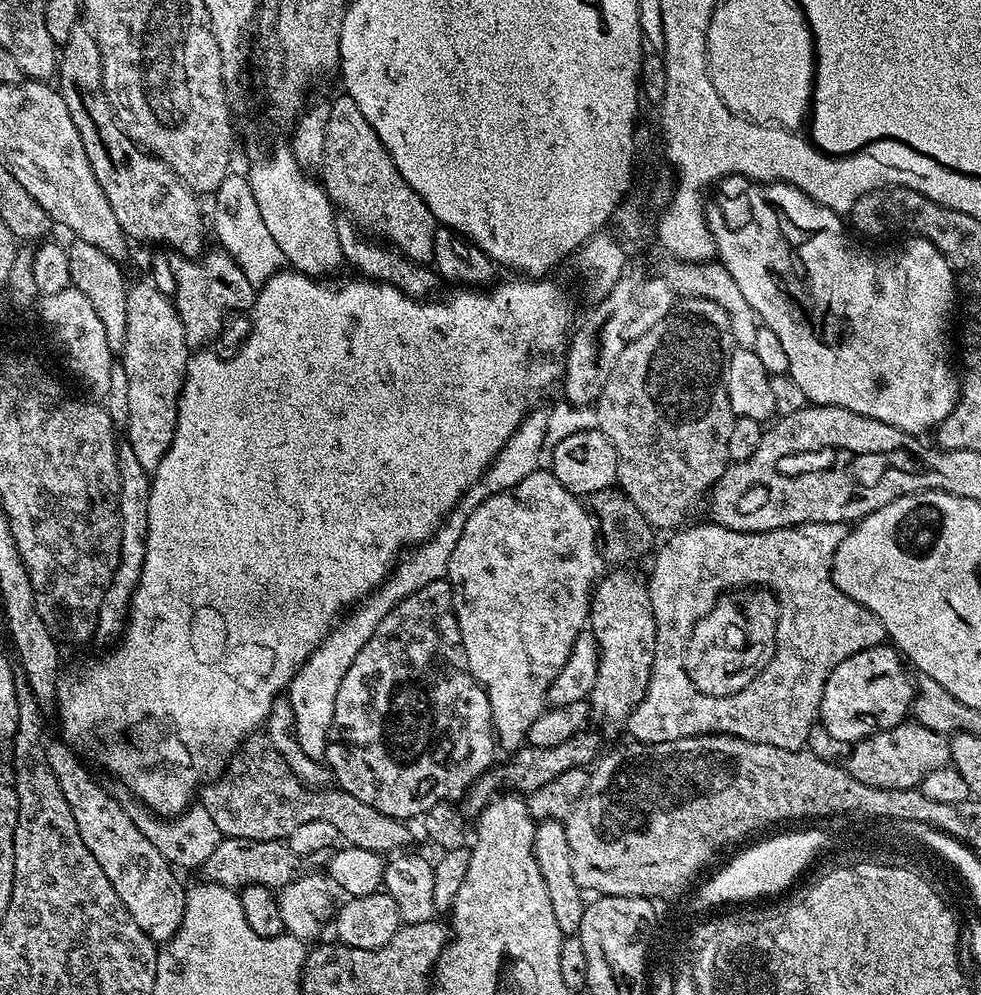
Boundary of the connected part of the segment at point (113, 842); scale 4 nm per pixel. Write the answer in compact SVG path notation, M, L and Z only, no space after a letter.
M63 738L45 739L44 753L50 770L54 770L54 778L58 778L58 787L70 805L70 814L74 814L74 822L78 825L78 834L82 834L82 842L98 866L102 866L102 874L110 878L110 886L114 886L114 894L122 898L122 906L130 910L130 918L142 926L142 930L151 940L165 942L179 930L183 922L185 885L180 880L173 866L158 852L154 843L141 833L130 817L118 806L109 789L92 777L92 772L79 760L77 749Z

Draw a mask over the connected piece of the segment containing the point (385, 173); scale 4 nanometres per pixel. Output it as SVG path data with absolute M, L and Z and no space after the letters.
M346 94L332 100L330 122L326 122L326 158L320 167L320 176L329 200L343 215L349 216L357 228L383 238L421 266L431 261L438 227L434 214L430 214L426 202L418 198L406 178L398 174L390 154L380 144L374 126L370 126L366 114L358 110L358 102Z

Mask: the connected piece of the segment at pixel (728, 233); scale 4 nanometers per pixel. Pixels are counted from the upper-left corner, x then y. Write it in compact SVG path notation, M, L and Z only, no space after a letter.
M726 176L726 177L724 177L724 179L723 179L723 180L721 180L721 181L720 181L720 183L719 183L719 185L718 185L718 187L717 187L717 188L716 188L716 189L715 189L715 192L716 192L716 197L714 197L714 198L713 198L713 200L712 200L712 197L711 197L711 199L709 199L709 200L708 200L708 201L707 201L707 204L706 204L706 207L705 207L705 209L704 209L704 217L705 217L705 218L706 218L706 222L707 222L707 223L708 223L708 232L709 232L709 233L710 233L710 234L711 234L711 235L712 235L712 246L713 246L713 249L714 249L714 252L715 252L715 255L716 255L716 256L717 256L717 257L718 257L718 260L719 260L719 263L721 263L721 264L723 264L723 265L724 265L724 268L725 268L725 269L726 269L726 271L727 271L727 272L728 272L728 273L729 273L729 274L730 274L730 278L734 278L734 282L738 282L738 287L740 287L740 288L741 288L741 290L742 290L742 294L743 294L743 296L744 296L744 297L745 297L745 298L746 298L746 302L750 302L750 306L751 306L751 307L752 307L752 308L753 308L753 309L754 309L754 310L755 310L755 311L756 311L756 314L757 314L757 317L758 317L758 320L759 320L759 323L760 323L760 324L761 324L761 325L763 325L763 327L765 327L765 328L769 328L769 329L770 329L770 330L774 330L774 334L778 334L778 338L779 338L779 339L780 339L780 341L781 341L781 342L782 342L782 347L783 347L783 348L784 348L784 349L785 349L785 350L786 350L786 358L787 358L787 359L788 359L788 370L787 370L787 375L788 375L788 376L789 376L789 377L791 377L791 380L793 380L793 382L795 382L795 383L796 383L796 384L797 384L797 386L798 386L798 388L799 388L799 390L802 390L802 394L803 394L803 395L804 395L804 398L805 398L805 401L807 401L807 403L808 403L808 404L809 404L809 405L812 405L812 406L819 406L819 405L822 405L822 404L825 404L825 405L826 405L826 406L838 406L838 407L839 407L839 408L845 408L845 409L846 409L846 410L850 410L850 411L851 411L851 412L853 412L853 413L854 413L854 414L862 414L862 415L863 415L863 416L869 416L869 417L870 417L870 418L874 418L874 419L875 419L875 420L881 420L881 421L882 421L882 422L886 422L886 423L887 423L887 424L889 424L889 425L890 425L890 426L894 426L894 427L895 427L895 428L897 428L897 429L898 429L898 430L902 430L902 431L903 431L903 432L910 432L910 433L913 433L913 434L924 434L924 433L920 433L920 432L928 432L928 433L931 433L931 432L932 432L932 431L933 431L933 430L935 430L935 428L936 428L936 427L938 427L938 425L940 425L940 423L941 423L941 422L943 422L943 420L944 420L944 419L946 419L946 418L947 418L947 417L948 417L948 416L949 416L949 414L950 414L950 413L952 413L952 411L953 411L953 410L954 410L954 406L955 406L955 405L956 405L956 401L957 401L957 399L958 399L958 397L959 397L959 395L960 395L960 382L959 382L959 379L958 379L958 376L957 376L957 373L955 373L955 374L954 374L954 373L952 373L952 364L951 364L951 362L950 362L950 361L948 361L948 344L947 344L947 342L946 342L946 341L944 341L944 320L948 320L948 319L950 319L950 318L951 318L951 316L952 316L952 307L954 307L954 306L955 306L955 304L956 304L956 300L957 300L957 304L958 304L958 289L957 289L957 287L956 287L956 276L955 276L955 274L954 274L954 273L952 273L952 268L951 268L951 267L950 267L950 265L949 265L949 264L948 264L948 263L947 263L947 262L946 262L946 258L945 258L945 257L944 257L944 255L942 255L942 253L941 253L941 252L940 252L940 251L938 251L938 249L936 249L936 248L935 248L935 247L934 247L934 246L933 246L933 244L931 244L931 242L930 242L930 241L929 241L929 240L921 240L921 239L919 239L919 238L912 238L912 241L910 241L910 242L909 242L909 244L908 244L908 245L906 245L906 246L905 246L905 248L904 248L904 249L902 249L902 250L901 250L901 252L871 252L871 250L870 250L870 249L868 249L868 248L859 248L859 246L858 246L858 245L856 245L856 244L855 244L855 242L854 242L854 241L852 241L852 240L851 240L851 238L850 238L850 237L848 237L848 232L849 232L849 229L848 229L848 228L847 228L847 227L846 227L846 224L845 224L845 228L846 228L846 229L844 229L844 224L843 224L843 222L842 222L842 221L840 221L840 220L843 220L843 219L842 219L842 216L841 216L841 213L838 213L838 212L835 212L835 211L834 211L834 210L830 210L830 209L829 209L829 208L827 208L827 207L826 207L826 206L822 206L822 205L821 205L821 204L819 204L819 203L818 203L818 202L814 202L814 201L813 201L813 200L812 200L812 199L811 199L811 198L809 198L809 196L807 196L807 195L806 195L806 193L805 193L805 192L803 192L803 191L802 191L802 190L798 190L798 189L797 189L797 188L796 188L796 187L794 187L794 186L793 186L793 184L786 184L786 183L783 183L783 182L757 182L757 181L755 181L755 180L749 180L749 179L748 179L748 177L747 177L747 176Z

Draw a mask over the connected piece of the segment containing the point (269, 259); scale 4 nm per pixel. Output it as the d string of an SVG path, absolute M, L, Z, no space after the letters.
M230 174L217 186L214 193L216 205L210 212L210 228L216 231L216 240L223 251L238 262L242 268L242 274L250 278L254 285L265 284L274 273L285 267L286 261L282 250L278 250L278 242L270 235L270 229L266 221L262 219L262 210L258 210L258 202L254 202L254 190L250 190L250 182L247 175Z

